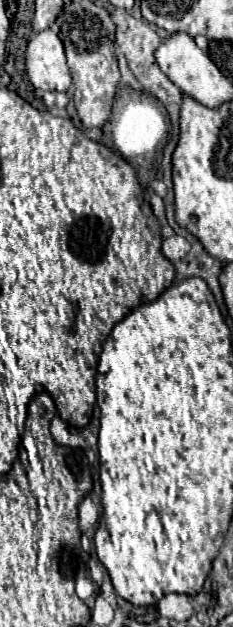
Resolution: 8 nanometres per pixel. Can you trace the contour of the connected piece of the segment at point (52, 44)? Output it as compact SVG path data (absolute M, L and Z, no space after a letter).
M46 29L28 41L25 66L30 83L38 91L68 91L72 77L60 37Z

